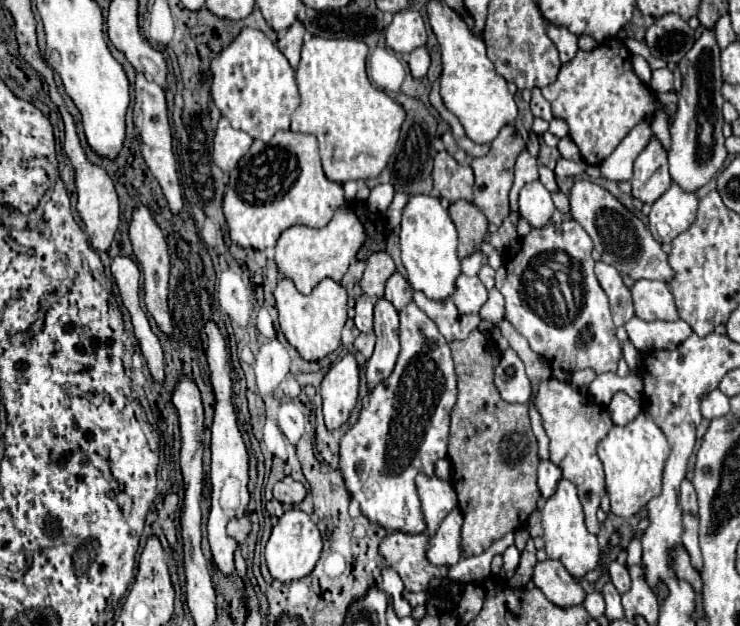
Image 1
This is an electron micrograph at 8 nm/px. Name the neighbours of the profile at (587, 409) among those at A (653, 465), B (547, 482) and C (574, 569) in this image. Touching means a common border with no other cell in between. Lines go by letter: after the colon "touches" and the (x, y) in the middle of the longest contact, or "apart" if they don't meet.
A: touches (600, 459)
B: touches (558, 467)
C: touches (581, 505)

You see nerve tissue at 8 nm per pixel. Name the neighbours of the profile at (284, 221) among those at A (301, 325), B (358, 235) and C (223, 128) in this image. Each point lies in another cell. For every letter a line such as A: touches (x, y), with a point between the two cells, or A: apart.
A: apart
B: touches (308, 226)
C: touches (240, 158)

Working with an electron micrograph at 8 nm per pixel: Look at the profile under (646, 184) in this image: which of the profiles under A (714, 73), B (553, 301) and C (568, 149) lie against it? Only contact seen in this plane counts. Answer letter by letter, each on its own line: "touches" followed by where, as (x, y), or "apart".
A: touches (668, 168)
B: apart
C: apart

